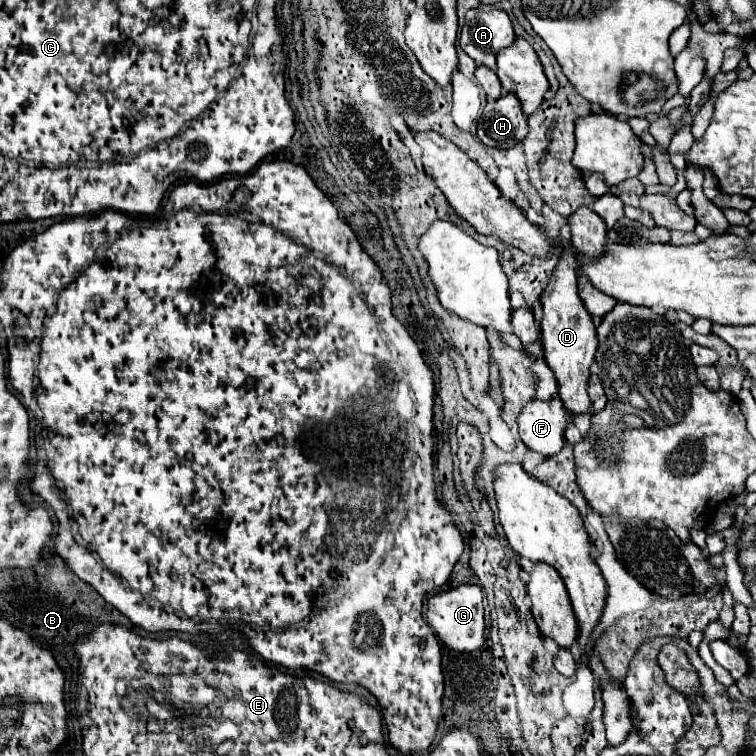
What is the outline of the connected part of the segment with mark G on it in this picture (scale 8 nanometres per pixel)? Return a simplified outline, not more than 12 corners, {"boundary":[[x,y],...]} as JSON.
{"boundary":[[479,586],[429,598],[427,620],[451,650],[483,644],[485,616]]}

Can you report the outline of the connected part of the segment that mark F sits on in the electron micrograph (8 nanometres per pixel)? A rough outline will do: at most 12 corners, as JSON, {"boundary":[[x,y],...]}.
{"boundary":[[559,398],[531,400],[519,436],[545,458],[563,448],[569,418]]}

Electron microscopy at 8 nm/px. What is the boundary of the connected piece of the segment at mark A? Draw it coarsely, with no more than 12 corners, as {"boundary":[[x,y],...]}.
{"boundary":[[471,8],[459,44],[479,66],[515,42],[503,10]]}

